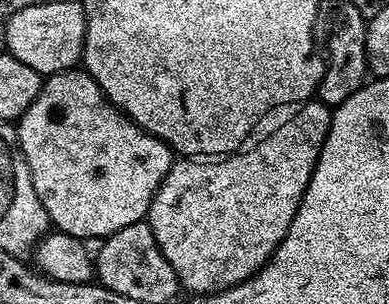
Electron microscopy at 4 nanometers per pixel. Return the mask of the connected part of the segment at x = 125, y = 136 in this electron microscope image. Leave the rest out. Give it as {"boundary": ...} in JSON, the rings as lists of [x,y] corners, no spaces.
{"boundary":[[[79,68],[64,70],[62,74],[52,74],[44,81],[43,86],[39,89],[37,100],[33,100],[33,104],[29,104],[29,108],[23,113],[22,118],[18,119],[17,133],[19,135],[19,150],[25,156],[25,164],[29,168],[29,176],[33,180],[33,192],[37,192],[37,200],[41,200],[41,204],[45,208],[48,223],[58,233],[68,234],[74,238],[85,239],[89,236],[97,236],[105,239],[113,232],[121,232],[121,228],[126,228],[128,224],[137,224],[144,221],[151,210],[151,202],[155,199],[155,191],[159,189],[160,184],[163,183],[165,176],[170,172],[173,165],[171,147],[149,132],[145,132],[136,122],[132,122],[127,115],[111,105],[90,74]]]}

